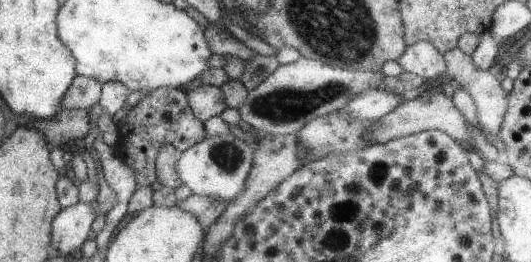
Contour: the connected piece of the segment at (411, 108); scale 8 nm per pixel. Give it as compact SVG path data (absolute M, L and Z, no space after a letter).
M430 86L424 90L419 90L419 95L411 100L404 100L396 109L386 113L384 117L379 117L372 123L372 129L368 133L372 135L372 141L376 144L383 144L388 140L415 134L426 130L440 130L450 137L456 138L461 144L470 143L467 134L466 120L462 114L454 107L451 98L444 95L440 86Z

